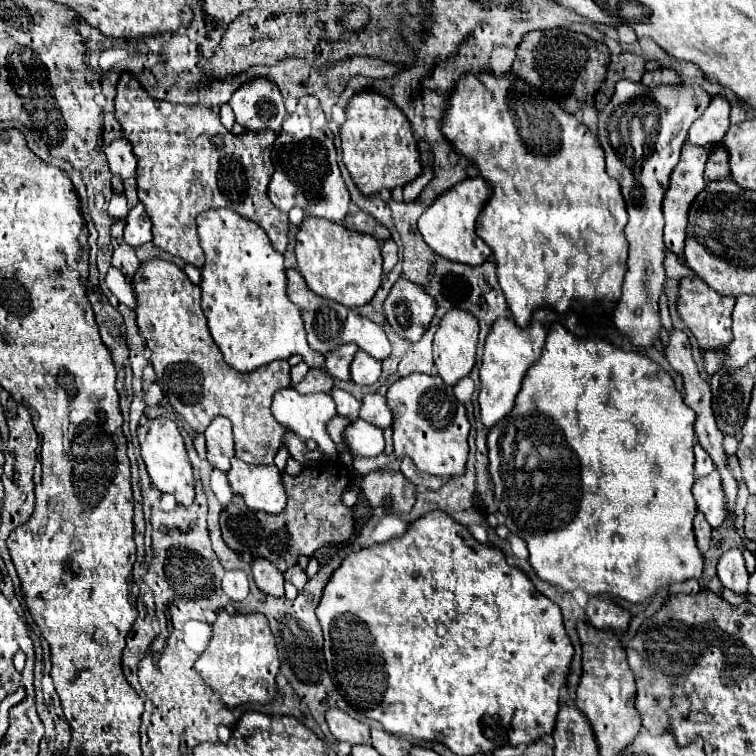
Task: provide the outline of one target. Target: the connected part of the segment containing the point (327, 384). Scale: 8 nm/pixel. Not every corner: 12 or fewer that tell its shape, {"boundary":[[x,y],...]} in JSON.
{"boundary":[[311,368],[294,388],[303,395],[331,394],[333,378]]}

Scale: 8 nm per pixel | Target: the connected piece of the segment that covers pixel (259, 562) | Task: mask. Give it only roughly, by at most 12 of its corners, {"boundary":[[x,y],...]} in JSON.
{"boundary":[[263,558],[253,562],[261,592],[285,596],[283,574]]}

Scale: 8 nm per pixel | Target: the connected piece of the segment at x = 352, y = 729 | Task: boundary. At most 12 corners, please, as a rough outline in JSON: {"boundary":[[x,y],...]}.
{"boundary":[[339,708],[327,712],[337,740],[369,744],[369,726]]}

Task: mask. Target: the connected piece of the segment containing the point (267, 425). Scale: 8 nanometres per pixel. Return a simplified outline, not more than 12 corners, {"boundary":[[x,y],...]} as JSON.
{"boundary":[[171,262],[133,276],[157,384],[195,432],[233,424],[237,458],[273,464],[269,408],[289,362],[227,366]]}

